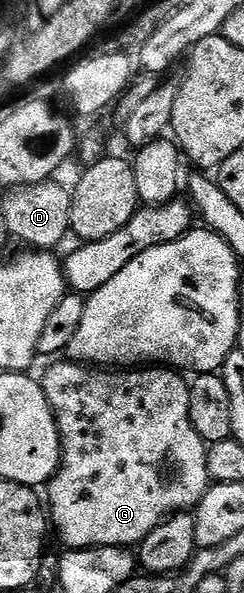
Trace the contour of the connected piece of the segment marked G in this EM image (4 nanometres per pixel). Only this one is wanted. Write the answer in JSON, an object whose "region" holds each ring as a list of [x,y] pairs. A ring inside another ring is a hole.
{"region":[[[52,362],[42,375],[46,402],[50,402],[50,410],[56,419],[56,425],[60,431],[60,468],[55,476],[48,481],[46,491],[46,508],[50,513],[50,524],[60,535],[60,540],[69,549],[74,548],[101,548],[102,546],[114,546],[115,548],[131,549],[139,546],[158,526],[177,512],[186,512],[195,509],[201,498],[208,493],[210,481],[206,470],[206,458],[208,457],[208,445],[194,430],[190,422],[190,394],[188,393],[189,381],[183,380],[179,371],[167,366],[144,366],[139,370],[101,370],[96,366],[85,366],[75,362]]]}

